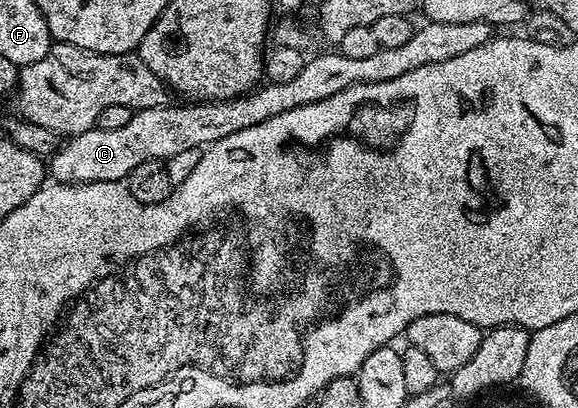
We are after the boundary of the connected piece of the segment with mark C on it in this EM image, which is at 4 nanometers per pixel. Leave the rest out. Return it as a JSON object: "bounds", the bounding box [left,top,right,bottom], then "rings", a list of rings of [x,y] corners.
{"bounds":[48,21,492,185],"rings":[[[426,21],[415,28],[412,39],[401,47],[379,49],[376,55],[365,59],[348,59],[348,55],[337,51],[326,51],[319,57],[311,56],[304,71],[299,71],[288,83],[266,83],[243,97],[233,97],[227,101],[198,101],[173,105],[167,103],[151,109],[131,112],[124,127],[111,129],[93,128],[83,133],[75,133],[48,158],[48,173],[55,182],[64,185],[83,185],[97,181],[125,182],[132,167],[148,161],[165,162],[167,158],[189,148],[203,148],[232,135],[244,131],[244,127],[256,127],[272,115],[292,111],[292,107],[323,101],[353,85],[380,83],[408,75],[416,67],[428,67],[428,63],[444,63],[444,59],[456,59],[475,47],[488,43],[492,27],[483,21],[476,23],[436,23]]]}

